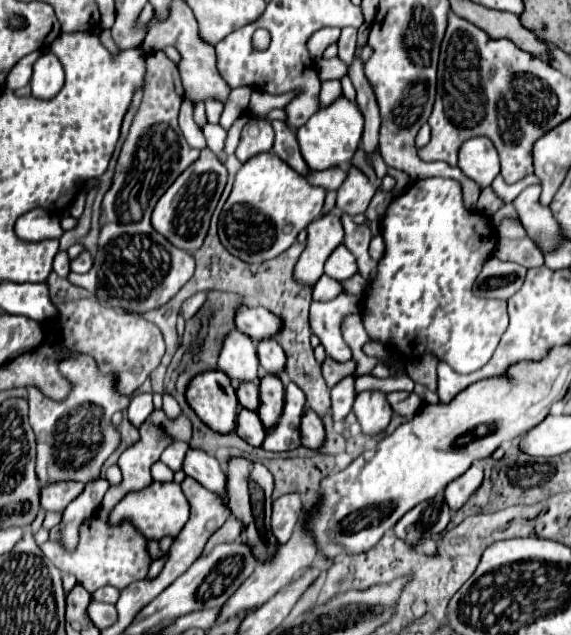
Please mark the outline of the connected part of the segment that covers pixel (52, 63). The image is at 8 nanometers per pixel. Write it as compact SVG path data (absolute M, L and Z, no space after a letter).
M43 53L33 65L31 93L37 99L53 99L65 82L65 73L59 59L53 53Z

